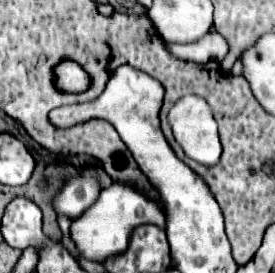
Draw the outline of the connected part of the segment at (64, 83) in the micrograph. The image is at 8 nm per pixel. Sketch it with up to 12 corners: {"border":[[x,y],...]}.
{"border":[[70,58],[54,66],[54,88],[82,94],[90,88],[88,72]]}

